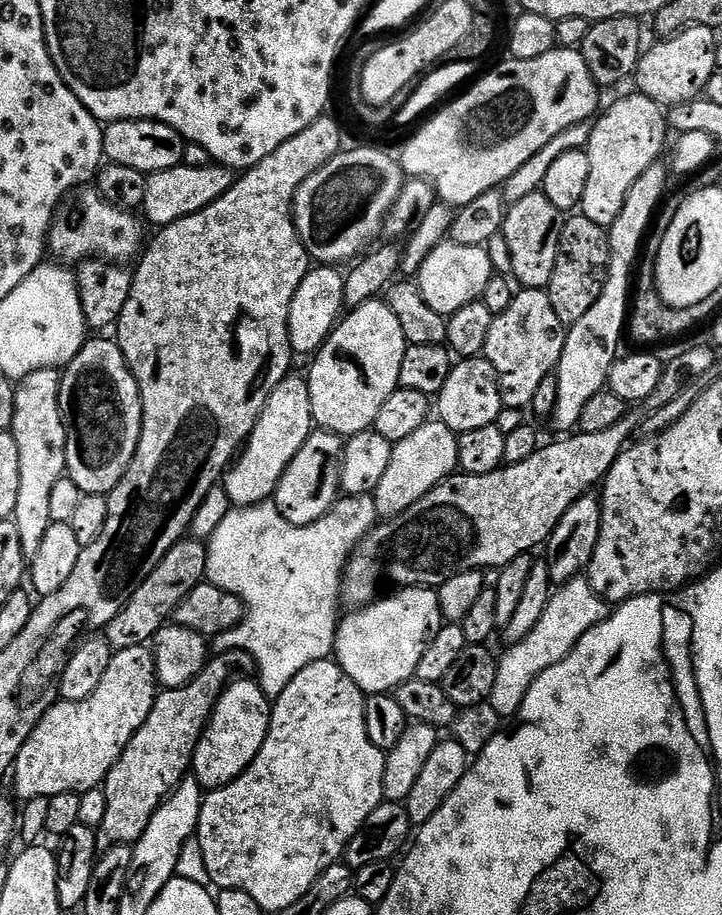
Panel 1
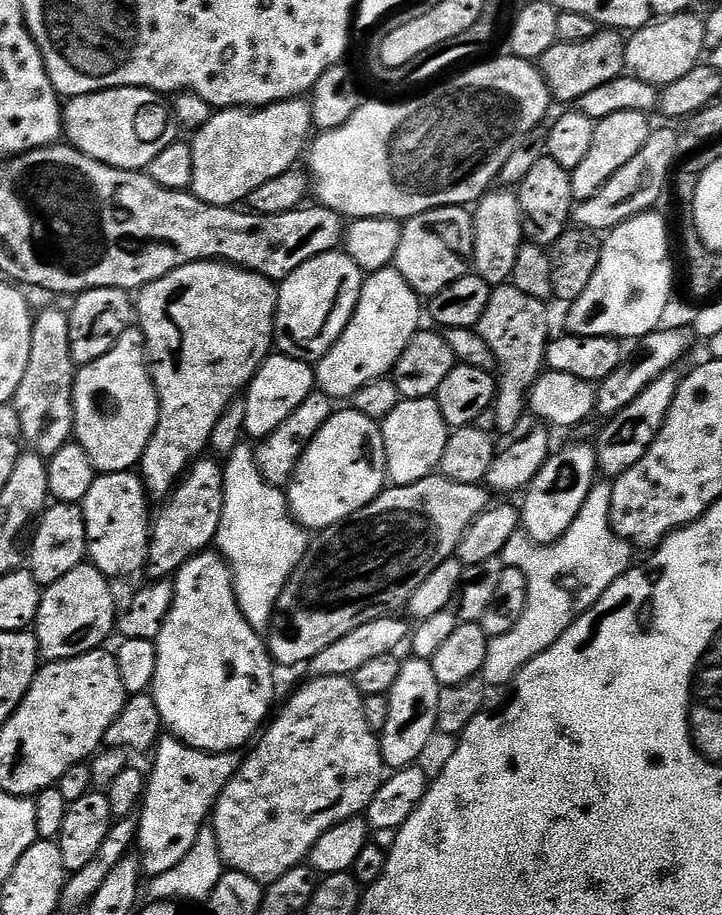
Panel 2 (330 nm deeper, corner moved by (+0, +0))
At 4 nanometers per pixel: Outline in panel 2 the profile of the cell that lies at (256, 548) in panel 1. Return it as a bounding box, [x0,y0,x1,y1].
[214,442,310,630]

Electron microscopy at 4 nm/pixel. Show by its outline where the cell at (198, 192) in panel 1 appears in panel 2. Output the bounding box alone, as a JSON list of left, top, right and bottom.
[190,99,313,208]

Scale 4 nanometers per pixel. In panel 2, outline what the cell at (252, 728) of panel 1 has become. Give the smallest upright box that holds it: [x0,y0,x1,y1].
[150,550,276,752]

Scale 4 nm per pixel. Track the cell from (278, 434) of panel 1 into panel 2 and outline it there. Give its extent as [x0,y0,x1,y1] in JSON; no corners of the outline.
[242,354,316,442]

